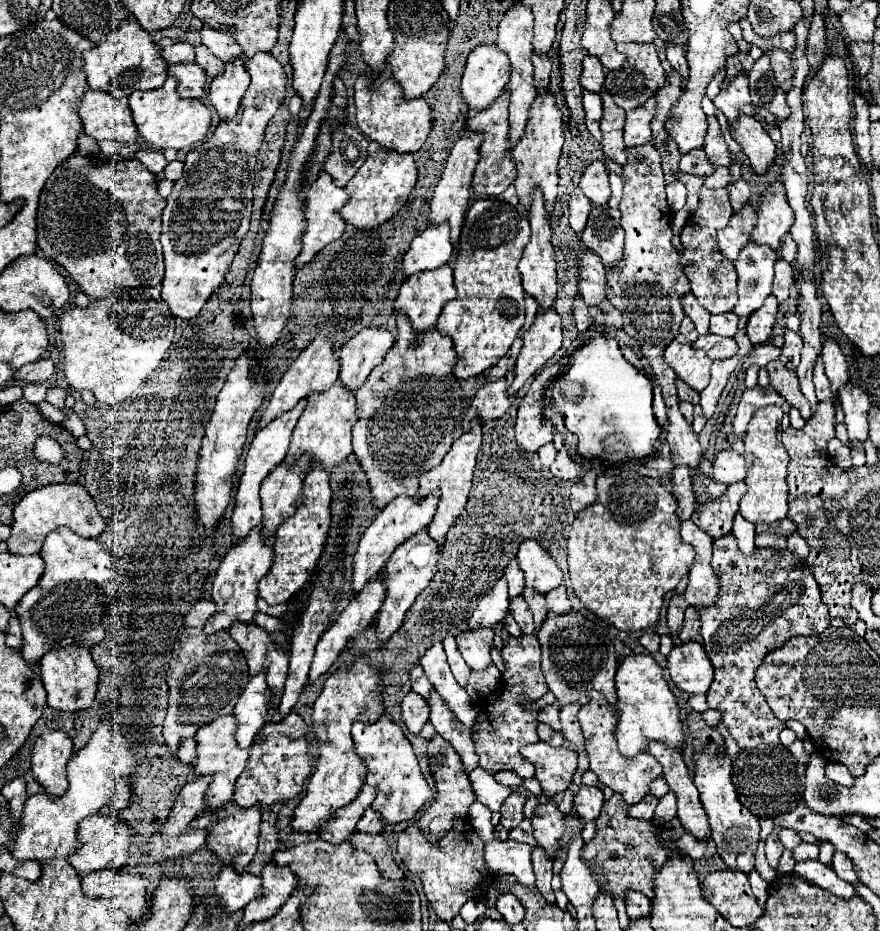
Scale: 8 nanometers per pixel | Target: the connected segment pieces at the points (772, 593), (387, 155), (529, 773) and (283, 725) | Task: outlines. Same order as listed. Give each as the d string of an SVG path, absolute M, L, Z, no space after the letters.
M722 536L714 540L714 556L712 556L712 568L716 572L716 580L720 584L718 598L712 606L696 606L696 612L700 616L700 634L704 638L704 646L708 652L708 658L712 660L712 666L716 670L714 682L710 690L706 692L708 696L708 706L718 710L722 714L722 724L728 728L730 736L736 740L740 750L750 750L756 748L758 744L774 744L778 746L778 734L784 730L784 722L780 722L770 706L766 704L764 696L756 688L754 682L754 670L762 662L762 658L782 646L790 636L812 636L820 634L822 630L828 628L828 606L822 602L822 594L818 590L816 578L808 570L806 564L798 564L794 556L786 554L774 554L772 550L764 548L754 552L754 556L744 556L738 552L734 536Z
M370 142L366 162L360 166L356 176L346 184L350 202L342 208L344 222L356 228L374 228L390 220L406 204L414 184L416 184L416 164L410 154L398 154L394 150L386 150L378 142Z
M522 634L520 640L510 638L510 644L502 648L502 658L506 662L506 668L502 672L502 680L498 688L486 696L480 704L480 718L474 726L474 744L476 744L476 754L480 756L480 766L486 768L488 772L498 772L498 770L514 770L522 778L534 778L534 764L526 762L520 756L520 746L538 742L536 734L536 724L538 724L538 712L534 710L522 710L518 696L528 694L532 700L542 698L548 692L546 680L540 670L540 644L536 636L526 636Z
M290 712L280 722L266 724L250 746L250 758L242 776L238 778L234 792L236 804L242 808L250 808L254 804L270 806L276 802L286 802L300 794L304 780L310 776L314 764L314 744L308 734L310 726L296 712Z

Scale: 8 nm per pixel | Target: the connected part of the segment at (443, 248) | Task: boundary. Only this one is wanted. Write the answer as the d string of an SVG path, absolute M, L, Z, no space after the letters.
M444 222L428 226L420 232L406 252L402 260L402 268L406 276L412 276L422 270L434 270L442 264L448 264L452 258L452 242L450 242L450 226Z

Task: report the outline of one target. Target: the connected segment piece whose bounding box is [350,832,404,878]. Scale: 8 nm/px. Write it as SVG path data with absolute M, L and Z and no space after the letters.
M356 832L356 834L350 838L350 842L352 842L354 848L368 852L368 854L376 860L376 864L378 864L378 868L380 868L380 872L382 872L384 878L402 878L402 876L404 876L402 868L394 862L392 852L390 852L390 846L388 846L388 842L382 838L382 834Z

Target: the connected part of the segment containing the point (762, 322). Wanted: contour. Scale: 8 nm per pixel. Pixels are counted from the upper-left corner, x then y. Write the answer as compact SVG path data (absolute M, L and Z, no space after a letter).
M770 294L764 302L762 308L758 308L750 318L748 318L748 326L746 326L746 334L750 338L750 342L762 344L770 338L772 328L774 328L774 320L776 320L776 312L778 312L778 300L774 298L774 294Z

